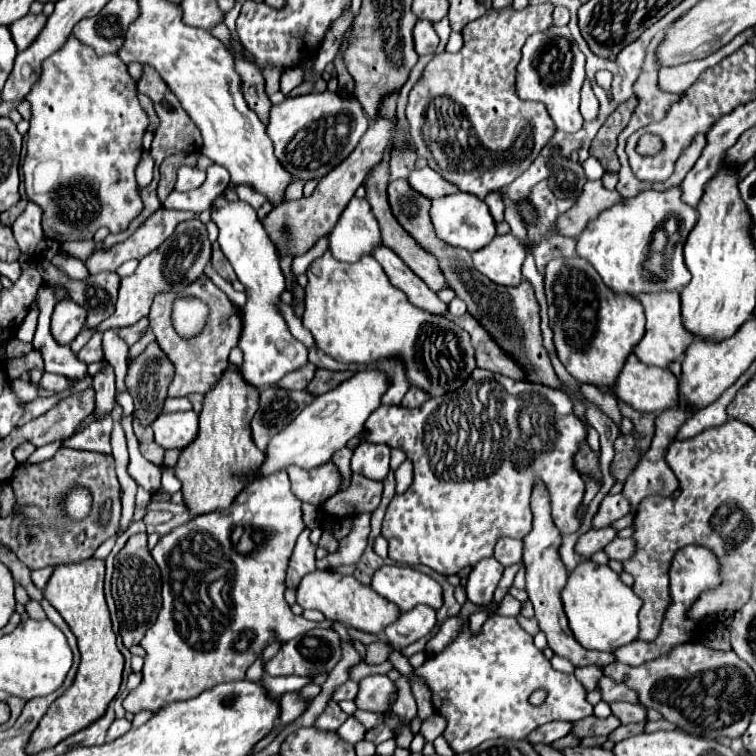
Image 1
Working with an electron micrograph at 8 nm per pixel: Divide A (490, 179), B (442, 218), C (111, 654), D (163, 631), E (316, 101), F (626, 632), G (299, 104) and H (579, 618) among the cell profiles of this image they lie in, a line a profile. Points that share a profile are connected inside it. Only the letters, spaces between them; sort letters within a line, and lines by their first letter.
A
B
C
D
E G
F H

